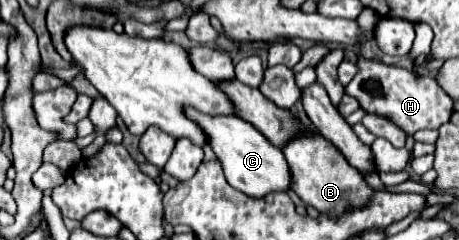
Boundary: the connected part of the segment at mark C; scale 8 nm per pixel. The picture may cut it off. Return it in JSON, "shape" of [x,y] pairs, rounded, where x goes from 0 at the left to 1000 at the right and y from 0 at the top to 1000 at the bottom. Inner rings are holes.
{"shape":[[[407,454],[407,479],[438,513],[438,538],[455,571],[455,604],[481,671],[503,779],[560,829],[573,829],[582,804],[634,796],[634,713],[617,629],[595,613],[595,596],[586,596],[547,513],[516,488],[455,488],[420,454]]]}

